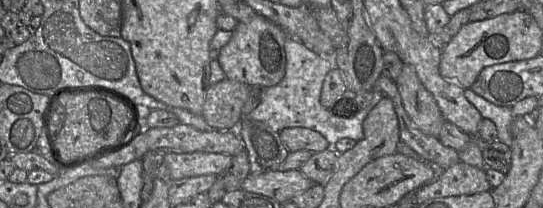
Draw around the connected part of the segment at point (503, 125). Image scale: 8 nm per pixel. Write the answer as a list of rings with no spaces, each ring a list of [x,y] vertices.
[[[466,89],[465,97],[480,112],[483,119],[492,121],[497,128],[497,141],[511,147],[513,137],[511,127],[516,119],[511,108],[496,106],[471,89]]]

